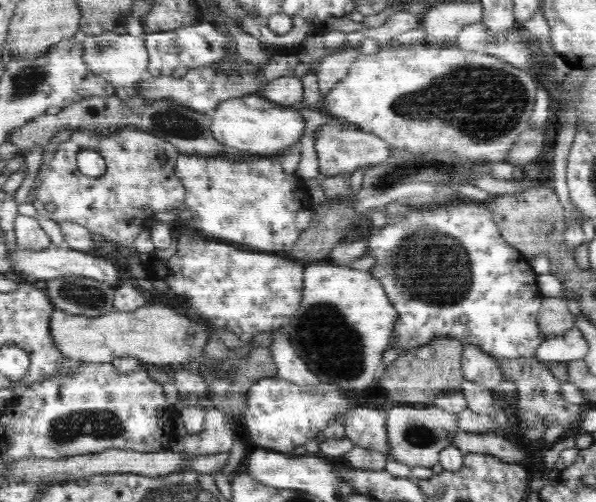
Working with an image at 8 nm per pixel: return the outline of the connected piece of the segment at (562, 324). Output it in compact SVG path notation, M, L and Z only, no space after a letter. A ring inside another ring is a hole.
M543 297L538 315L538 327L545 338L565 335L574 325L574 315L564 298Z

